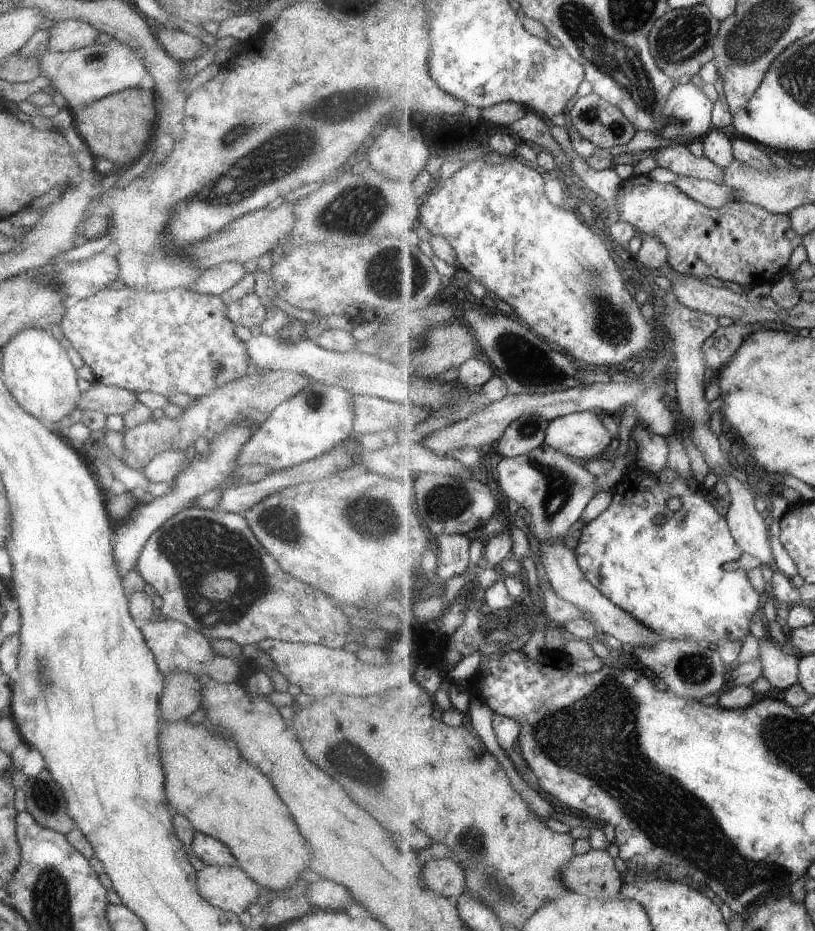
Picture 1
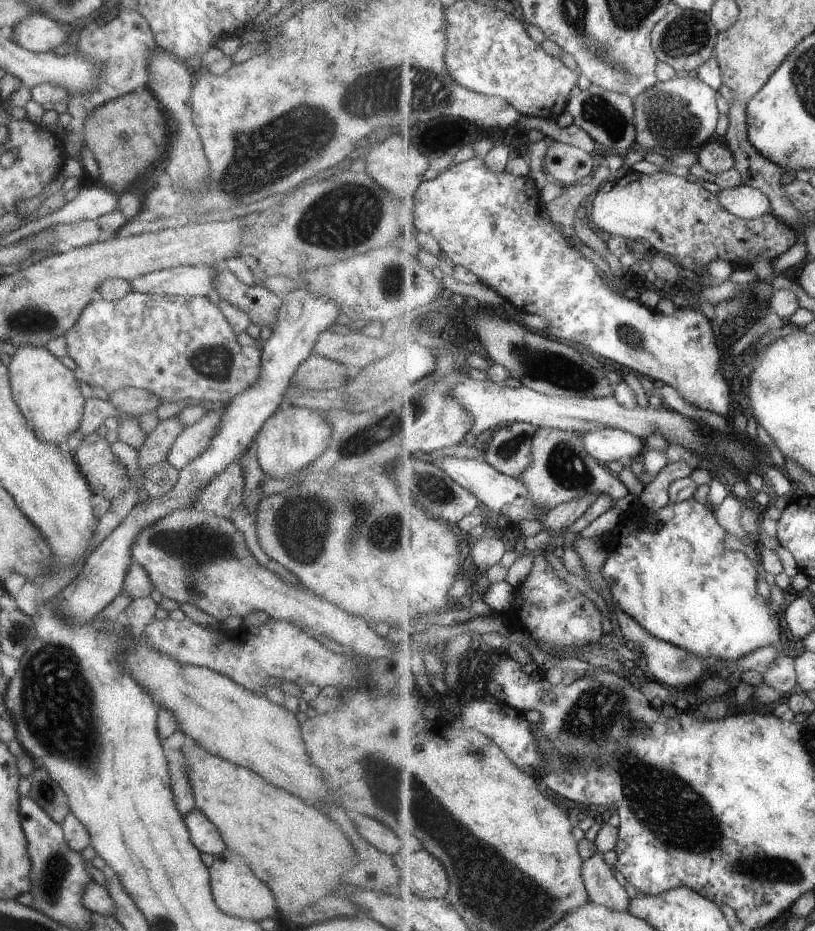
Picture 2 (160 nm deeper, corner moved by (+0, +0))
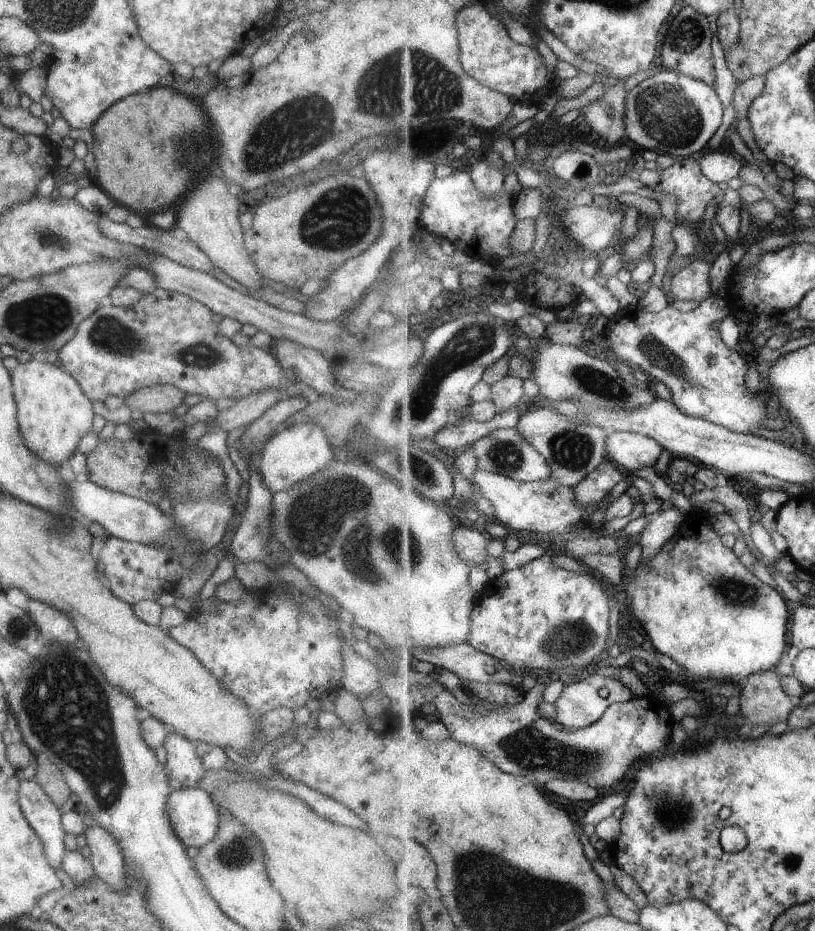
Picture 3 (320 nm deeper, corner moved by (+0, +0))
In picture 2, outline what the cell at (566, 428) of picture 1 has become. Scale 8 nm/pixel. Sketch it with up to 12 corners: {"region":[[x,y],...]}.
{"region":[[599,427],[579,434],[587,452],[603,465],[639,458],[643,438]]}

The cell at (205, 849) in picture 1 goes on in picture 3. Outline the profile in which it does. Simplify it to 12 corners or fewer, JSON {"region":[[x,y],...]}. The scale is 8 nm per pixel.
{"region":[[197,785],[172,789],[166,814],[184,847],[202,847],[218,814]]}

